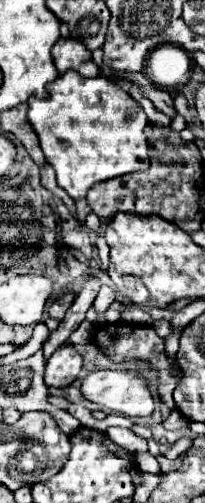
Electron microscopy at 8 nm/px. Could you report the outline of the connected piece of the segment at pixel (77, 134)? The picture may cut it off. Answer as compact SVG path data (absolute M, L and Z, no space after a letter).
M68 71L66 75L58 77L48 85L46 99L36 99L36 97L28 99L28 121L40 139L40 147L44 151L46 161L56 171L58 185L74 201L86 197L88 189L94 183L108 181L134 171L146 171L150 167L148 143L144 135L144 127L148 125L148 121L144 111L124 89L108 83L104 77L86 79L80 77L76 71Z

